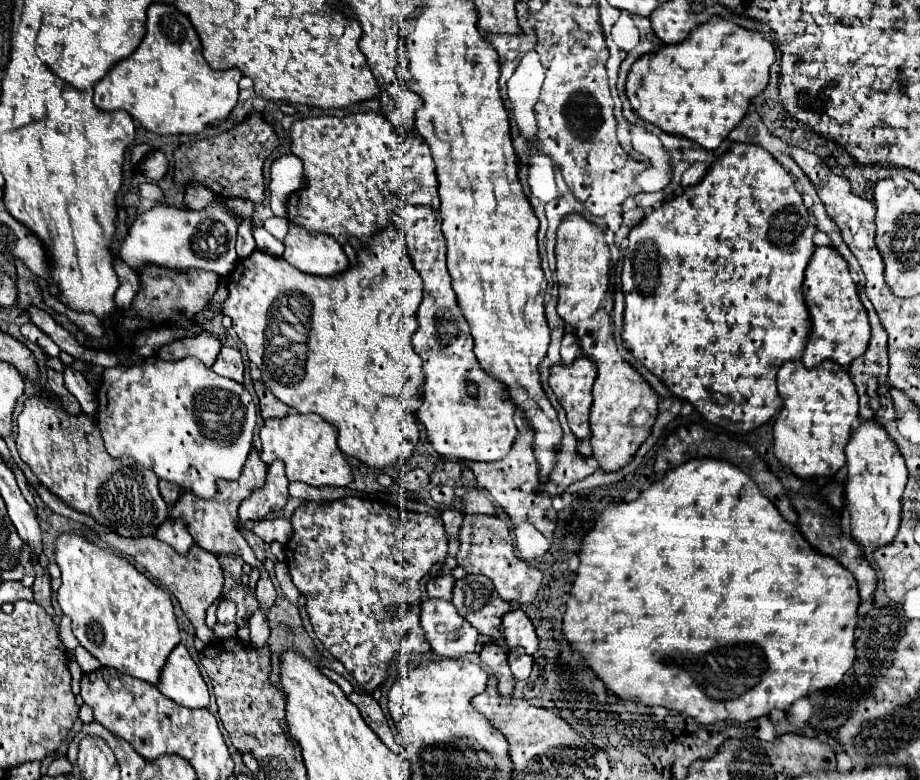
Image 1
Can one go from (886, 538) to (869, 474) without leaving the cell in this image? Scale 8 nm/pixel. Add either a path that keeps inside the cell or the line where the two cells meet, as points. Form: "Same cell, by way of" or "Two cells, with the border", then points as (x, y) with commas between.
Same cell, by way of (891, 525)

